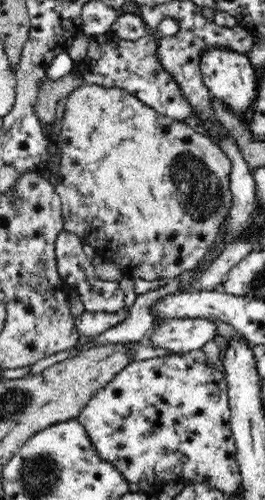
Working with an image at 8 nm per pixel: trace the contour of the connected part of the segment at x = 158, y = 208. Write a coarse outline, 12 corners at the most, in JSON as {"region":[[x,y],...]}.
{"region":[[128,90],[70,91],[64,230],[172,281],[231,210],[231,159]]}

